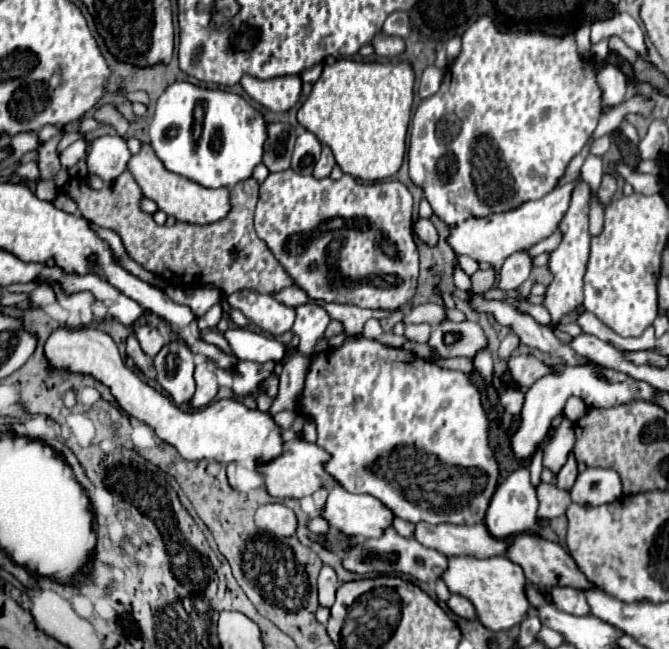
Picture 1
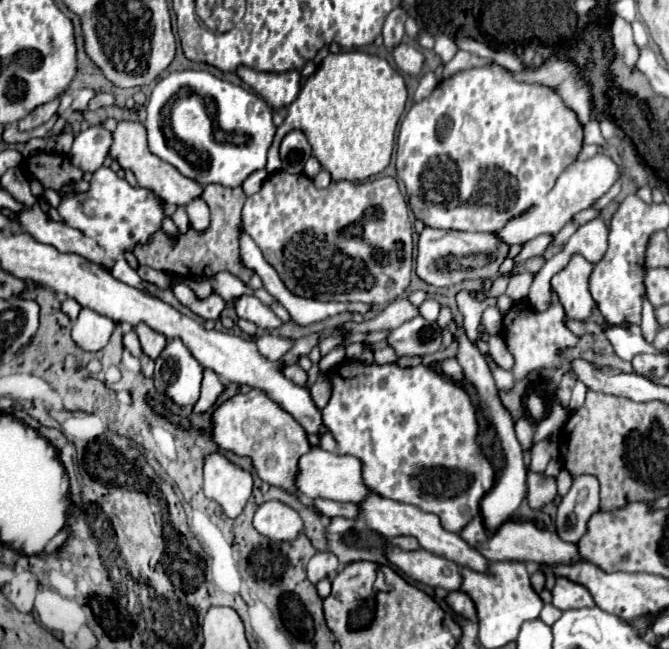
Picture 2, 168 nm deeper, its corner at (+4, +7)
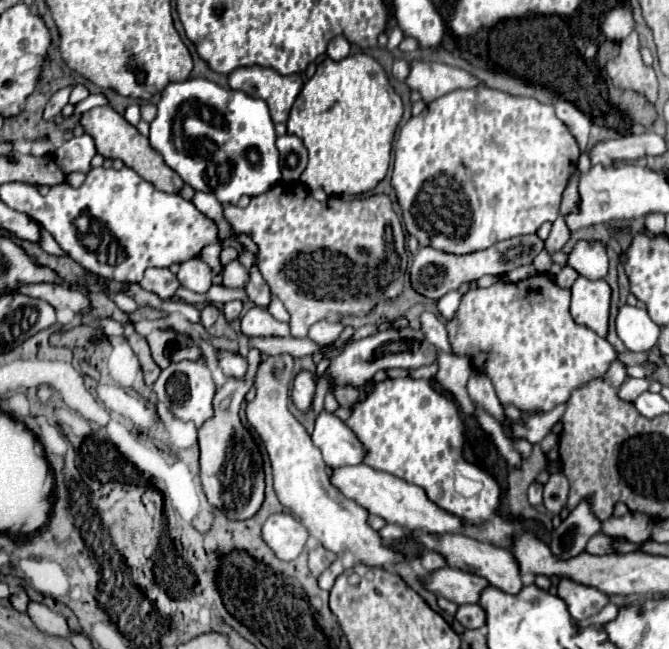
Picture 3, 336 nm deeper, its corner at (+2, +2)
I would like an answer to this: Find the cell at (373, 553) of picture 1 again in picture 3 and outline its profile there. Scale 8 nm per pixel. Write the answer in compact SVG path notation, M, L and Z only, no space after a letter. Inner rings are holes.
M446 566L440 568L438 572L432 572L432 578L430 582L426 582L426 586L428 590L442 594L444 598L460 606L460 604L478 604L482 590L488 588L490 582L476 574Z

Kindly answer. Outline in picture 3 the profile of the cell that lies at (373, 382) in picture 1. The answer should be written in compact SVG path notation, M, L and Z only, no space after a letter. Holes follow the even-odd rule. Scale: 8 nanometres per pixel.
M388 378L376 384L366 402L354 404L352 416L346 424L368 448L364 464L424 488L428 498L446 512L460 516L468 524L480 524L498 510L500 486L490 474L462 458L464 434L458 408L450 398L438 394L428 380ZM456 472L480 482L482 490L472 498L458 494L454 480Z

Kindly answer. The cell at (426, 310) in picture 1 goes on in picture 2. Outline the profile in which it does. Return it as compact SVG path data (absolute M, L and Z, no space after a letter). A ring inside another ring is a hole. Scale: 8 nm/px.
M400 297L396 301L392 301L388 307L384 307L374 319L364 321L364 323L346 323L344 327L350 333L358 333L358 331L380 331L380 329L394 329L400 327L404 321L414 319L418 313L418 307L412 305L412 301L408 297Z

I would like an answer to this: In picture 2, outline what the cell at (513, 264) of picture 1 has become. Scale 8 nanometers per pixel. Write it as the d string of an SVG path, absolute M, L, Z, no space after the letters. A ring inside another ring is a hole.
M540 235L540 239L532 239L532 241L524 243L522 251L514 257L514 263L518 265L518 263L524 263L524 261L528 261L528 259L532 259L532 257L542 255L544 249L548 247L548 243L550 243L550 237L546 237L546 235Z

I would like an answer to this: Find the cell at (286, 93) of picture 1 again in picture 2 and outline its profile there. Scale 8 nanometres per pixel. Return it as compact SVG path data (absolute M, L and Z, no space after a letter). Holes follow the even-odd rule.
M238 67L236 75L274 109L290 105L300 91L300 73L298 71L260 73L250 67Z

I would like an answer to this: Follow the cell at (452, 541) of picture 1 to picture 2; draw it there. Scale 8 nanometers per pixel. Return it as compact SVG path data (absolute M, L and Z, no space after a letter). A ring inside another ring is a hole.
M476 515L462 531L460 531L460 537L470 545L474 547L476 551L480 551L488 561L532 561L532 563L546 563L546 565L552 565L552 563L576 563L580 561L580 557L576 555L576 545L574 543L566 543L562 541L556 533L550 533L550 531L542 531L538 529L534 523L530 521L508 521L504 523L498 531L490 533L486 527L484 527L484 521L480 515Z

